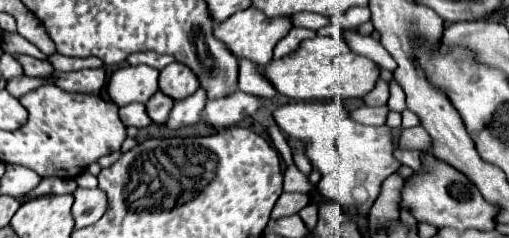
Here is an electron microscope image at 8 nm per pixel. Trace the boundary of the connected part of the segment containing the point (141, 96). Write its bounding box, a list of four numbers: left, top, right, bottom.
[107,65,159,107]

